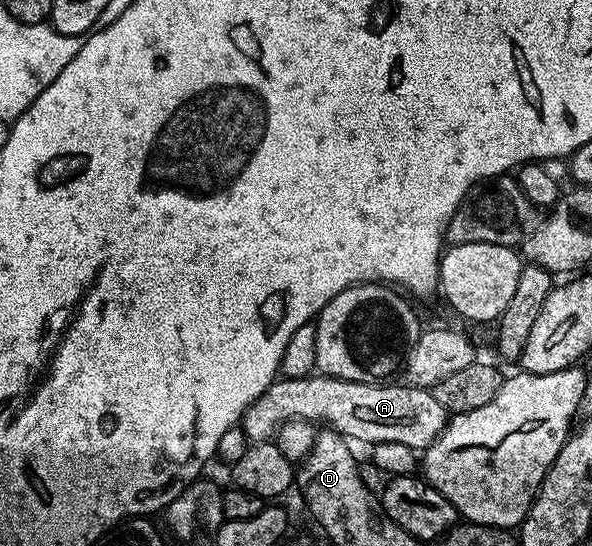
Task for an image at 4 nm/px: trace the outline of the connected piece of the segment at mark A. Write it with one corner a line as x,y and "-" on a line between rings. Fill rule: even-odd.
323,374
290,378
289,380
277,378
244,412
242,427
249,441
268,442
275,437
276,431
286,422
311,420
317,426
340,433
349,441
361,440
365,446
378,442
402,442
402,446
410,446
417,450
429,448
438,433
448,425
449,412
444,409
442,402
438,402
435,391
427,388
409,388
400,382
392,383
396,382
377,382
375,384
350,382

